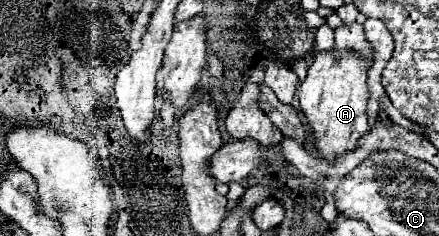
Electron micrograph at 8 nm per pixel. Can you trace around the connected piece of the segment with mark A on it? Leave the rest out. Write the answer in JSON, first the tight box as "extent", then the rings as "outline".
{"extent":[300,24,374,160],"outline":[[[360,24],[342,26],[334,30],[336,46],[332,52],[318,52],[314,56],[312,66],[308,68],[308,78],[300,84],[300,110],[306,118],[306,130],[312,134],[314,150],[324,160],[336,160],[344,152],[356,150],[360,136],[370,132],[366,120],[366,104],[368,104],[368,86],[366,86],[366,68],[374,60],[374,52],[370,50],[364,28]]]}

